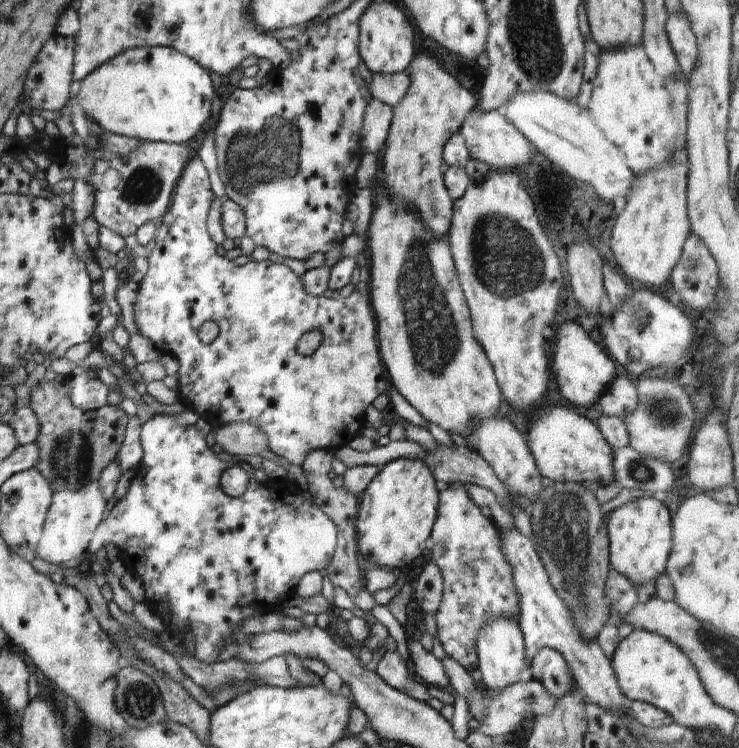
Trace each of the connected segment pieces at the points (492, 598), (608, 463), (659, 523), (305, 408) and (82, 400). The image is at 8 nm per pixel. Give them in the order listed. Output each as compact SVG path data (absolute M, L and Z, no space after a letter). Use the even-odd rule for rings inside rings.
M441 484L437 517L429 536L433 563L443 576L444 588L442 600L434 614L437 632L442 648L450 658L463 666L469 673L477 669L478 657L475 647L477 632L488 619L506 617L517 622L519 617L519 596L511 577L512 567L508 564L499 539L499 530L491 518L482 515L481 508L468 496L462 484Z
M550 406L544 408L532 418L527 426L530 452L534 457L541 476L553 482L582 483L586 480L610 484L615 482L612 468L612 449L604 438L601 430L584 415L577 414L574 409L566 406Z
M638 497L615 508L607 518L611 568L638 586L658 579L659 574L665 571L672 550L671 520L665 503L654 497Z
M194 153L192 158L184 167L183 173L179 176L178 182L173 192L172 202L164 216L160 219L155 230L156 244L151 250L148 260L148 271L144 278L139 282L139 287L134 302L134 324L138 326L138 332L148 338L157 348L160 354L170 354L179 364L178 384L176 392L181 403L188 409L192 409L200 418L205 419L215 428L218 425L233 423L236 421L247 422L259 426L267 436L267 446L274 454L280 456L282 460L289 464L298 464L300 466L305 458L312 451L334 452L340 447L348 444L351 438L356 434L347 432L348 416L356 418L359 428L362 429L366 424L364 414L366 408L373 404L373 400L382 393L387 392L387 388L392 386L391 378L387 368L384 366L379 355L379 344L377 341L376 331L377 322L375 321L375 312L371 307L370 289L367 283L359 281L354 285L353 291L346 298L334 299L324 295L309 295L302 284L301 278L287 266L276 264L272 261L248 261L242 266L237 266L231 260L219 256L216 252L216 243L208 235L206 229L206 219L210 204L215 198L210 189L210 181L206 167L204 167L200 157ZM206 320L214 320L219 326L219 334L214 344L209 346L198 338L198 328ZM317 328L323 334L323 340L317 350L311 356L304 356L296 351L296 342L305 333Z
M78 370L77 374L67 377L68 399L80 411L95 411L107 404L109 386L102 383L94 371Z

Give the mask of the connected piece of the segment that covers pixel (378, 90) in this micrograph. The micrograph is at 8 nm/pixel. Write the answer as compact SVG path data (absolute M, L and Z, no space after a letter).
M408 70L399 73L373 73L372 82L367 83L367 88L374 99L395 107L404 98L410 84Z

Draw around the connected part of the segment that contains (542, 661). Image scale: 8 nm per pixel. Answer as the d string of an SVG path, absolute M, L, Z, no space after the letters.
M540 648L532 657L530 670L533 678L540 681L540 684L556 698L575 686L567 662L557 650Z

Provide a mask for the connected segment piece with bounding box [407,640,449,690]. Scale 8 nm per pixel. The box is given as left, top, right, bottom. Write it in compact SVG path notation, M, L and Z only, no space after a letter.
M414 640L407 642L407 647L410 653L410 658L414 662L416 672L427 687L437 687L447 690L449 680L441 660L436 659L432 652L426 651L422 645Z

